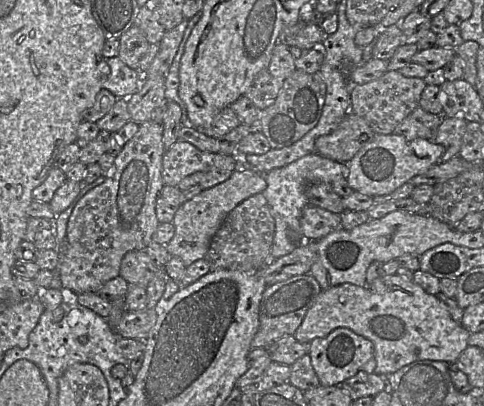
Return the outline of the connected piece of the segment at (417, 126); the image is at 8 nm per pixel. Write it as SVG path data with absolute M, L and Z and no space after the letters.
M418 107L395 128L394 134L409 140L423 138L434 141L441 120L440 115L429 113Z

